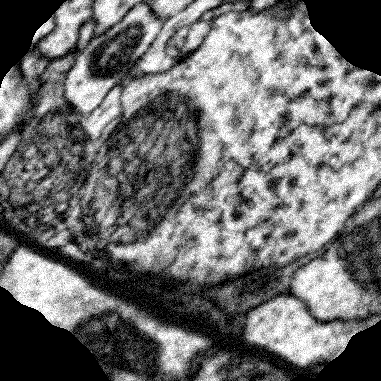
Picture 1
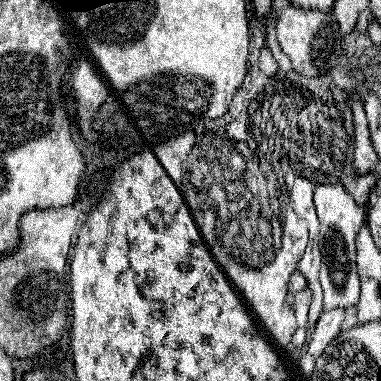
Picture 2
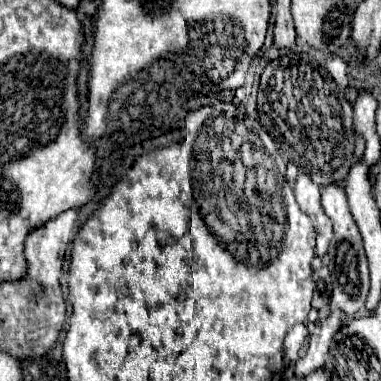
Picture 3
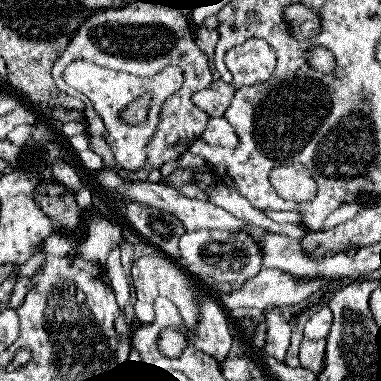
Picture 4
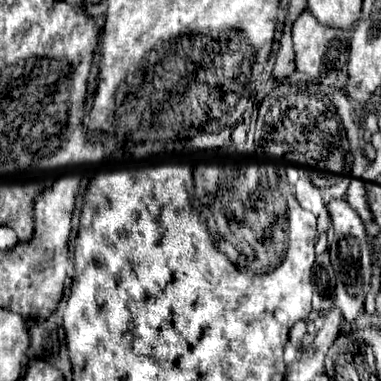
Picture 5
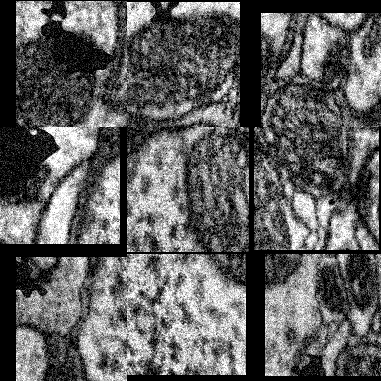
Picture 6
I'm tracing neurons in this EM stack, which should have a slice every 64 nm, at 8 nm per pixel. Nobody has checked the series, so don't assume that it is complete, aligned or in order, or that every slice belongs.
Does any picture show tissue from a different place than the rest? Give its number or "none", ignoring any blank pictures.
4

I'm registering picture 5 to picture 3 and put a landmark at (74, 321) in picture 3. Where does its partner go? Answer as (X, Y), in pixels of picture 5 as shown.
(74, 287)

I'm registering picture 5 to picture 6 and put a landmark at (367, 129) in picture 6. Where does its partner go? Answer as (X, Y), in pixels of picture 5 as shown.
(369, 141)

